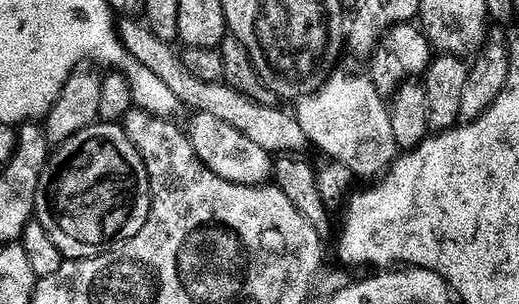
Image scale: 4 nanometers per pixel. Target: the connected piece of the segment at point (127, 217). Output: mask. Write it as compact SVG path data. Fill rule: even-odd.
M96 122L90 124L88 128L79 130L73 137L56 145L49 153L49 160L45 164L43 174L39 178L39 186L33 195L35 219L41 223L43 230L47 230L47 238L51 238L51 242L55 242L55 246L59 246L62 257L69 262L88 260L90 256L94 255L95 250L104 249L120 240L130 240L135 234L139 234L139 230L143 230L143 226L149 221L149 211L152 205L153 195L149 192L149 175L145 169L145 163L139 154L139 150L129 141L129 136L120 123Z

